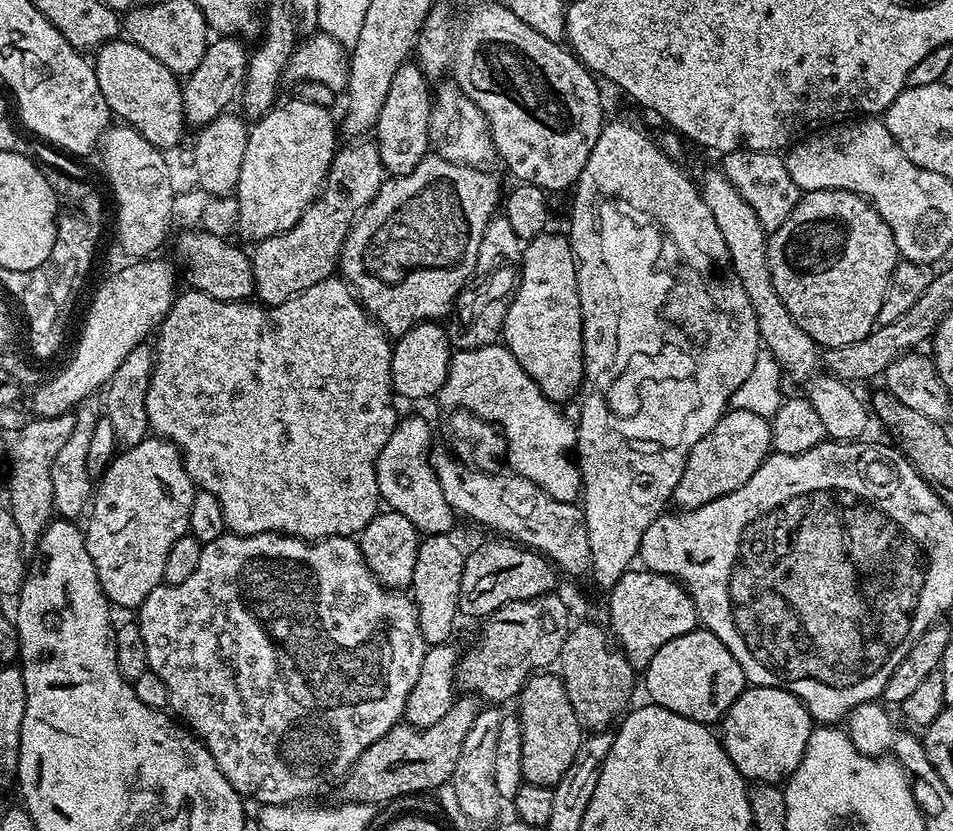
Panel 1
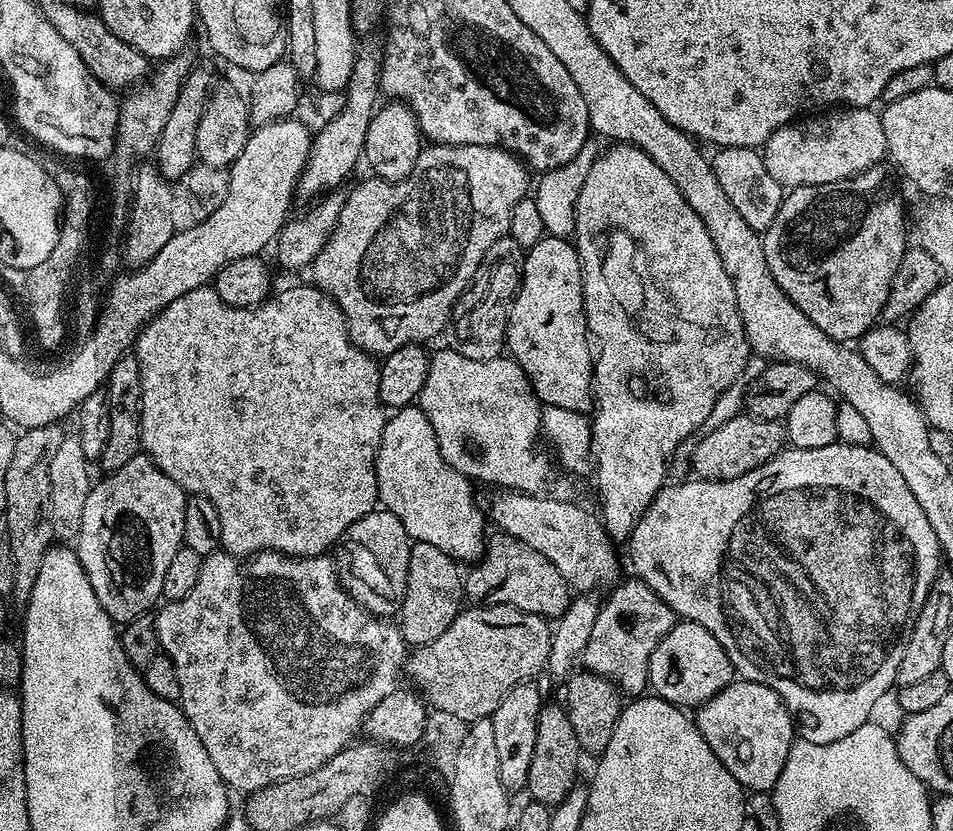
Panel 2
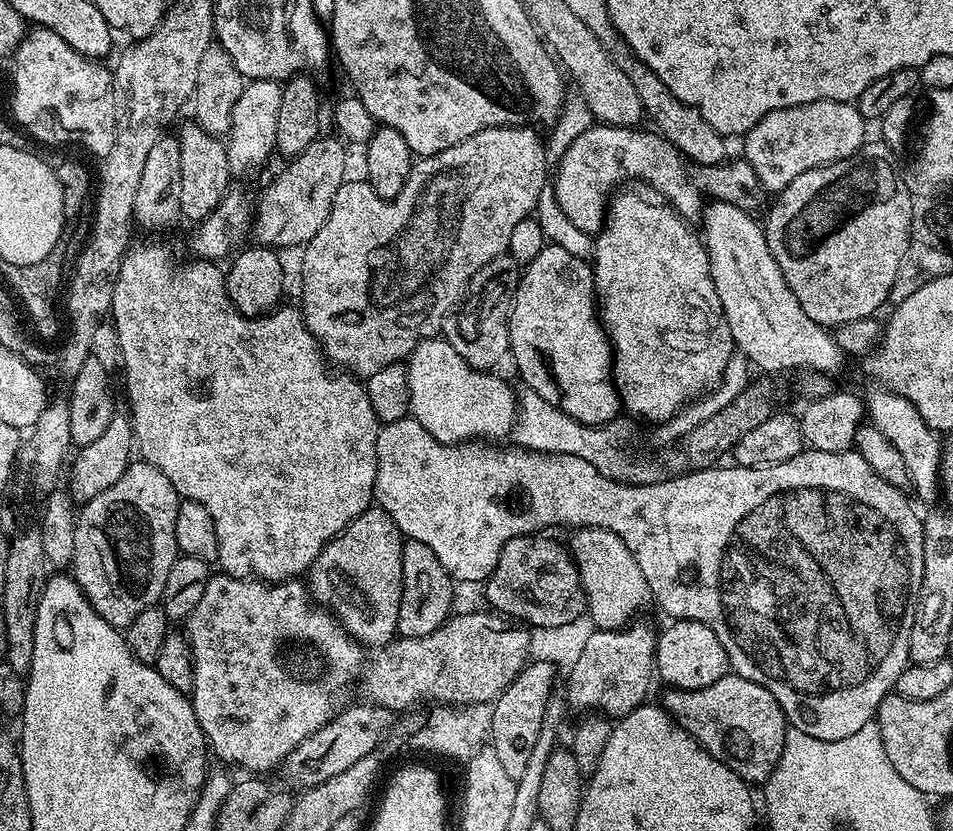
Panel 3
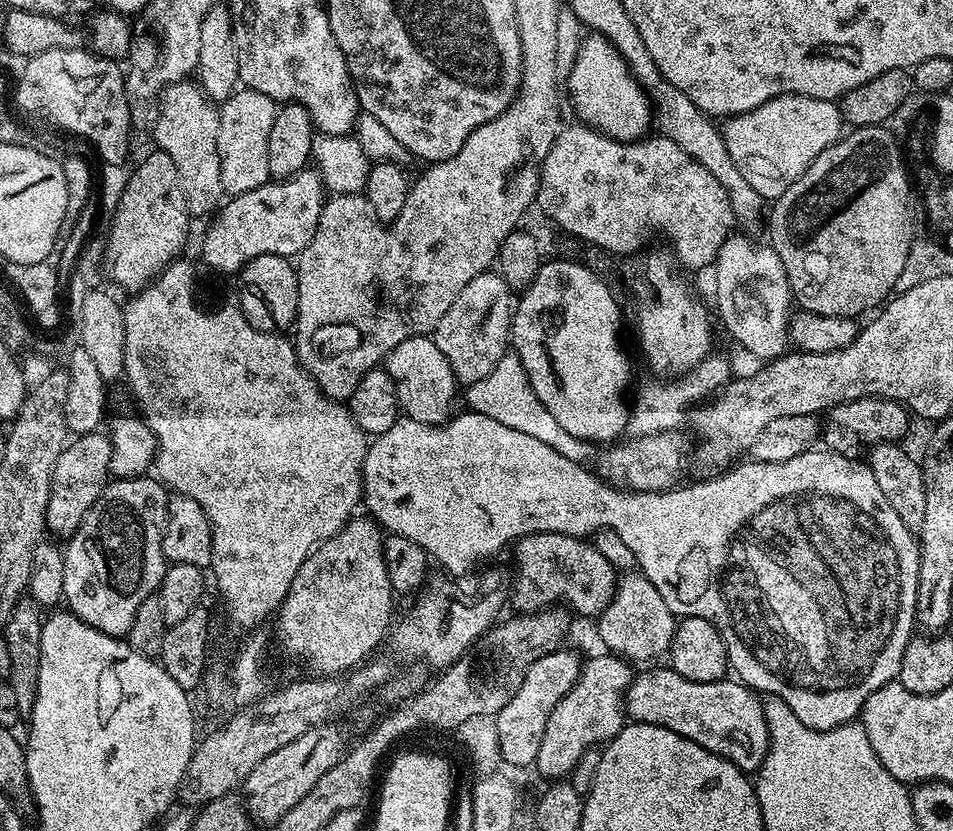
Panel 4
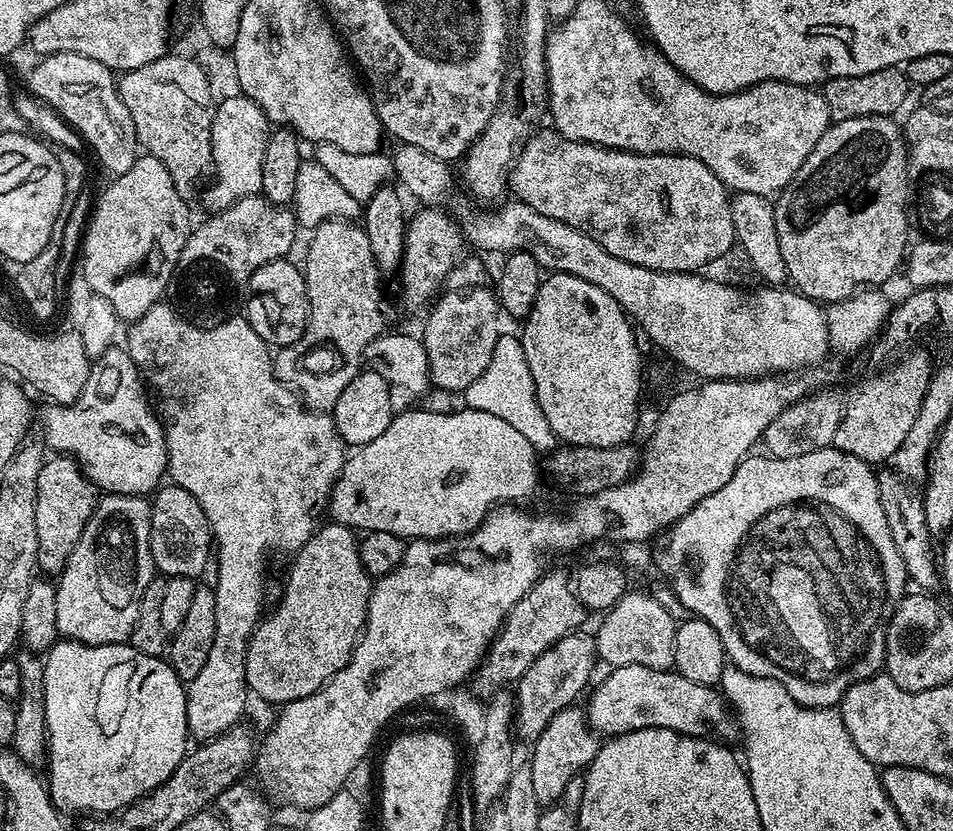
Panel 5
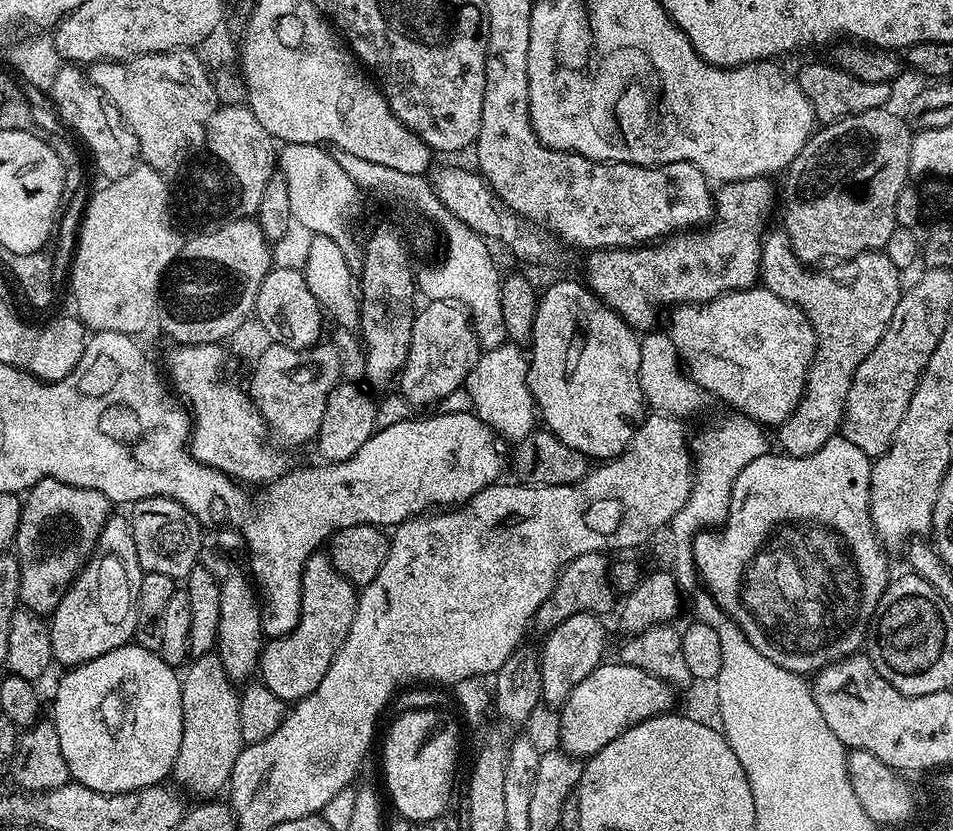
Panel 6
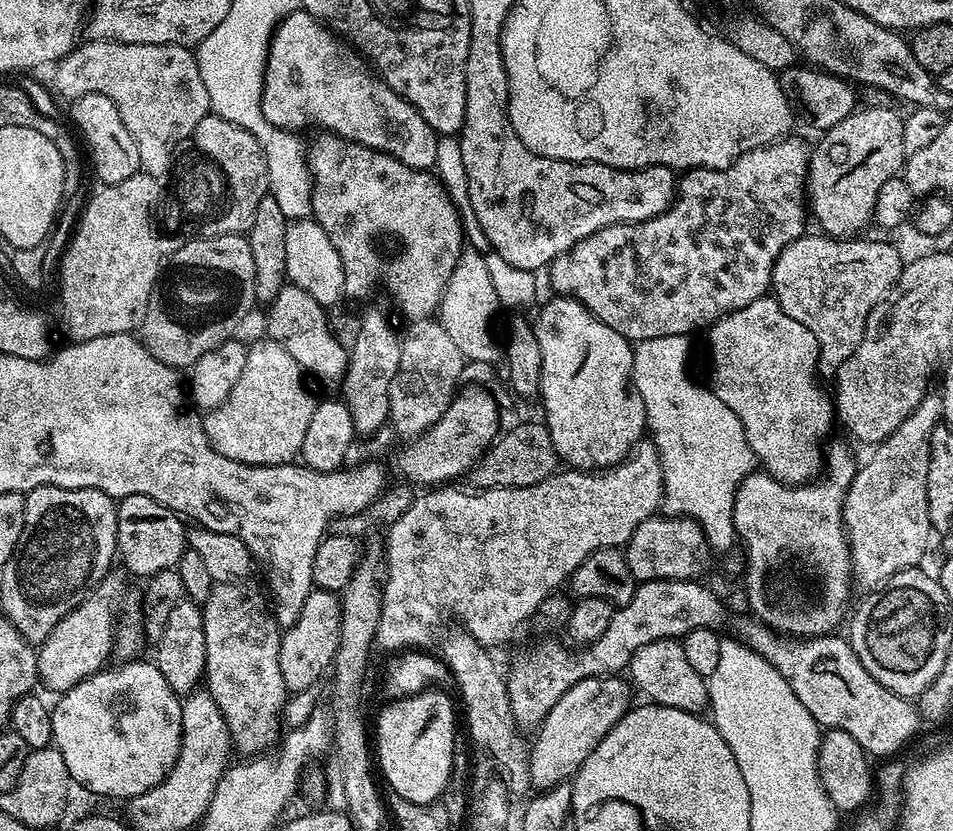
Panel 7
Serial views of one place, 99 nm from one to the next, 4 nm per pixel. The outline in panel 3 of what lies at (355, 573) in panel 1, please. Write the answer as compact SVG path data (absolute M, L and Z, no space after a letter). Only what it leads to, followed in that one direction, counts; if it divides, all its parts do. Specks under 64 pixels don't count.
M223 574L209 575L208 585L194 610L190 610L188 619L183 621L183 631L188 638L188 645L192 651L192 665L194 666L194 682L190 699L192 709L198 718L198 726L202 730L207 747L211 755L221 765L236 768L245 768L248 774L268 774L271 768L279 769L292 751L314 730L326 726L332 721L332 717L340 712L349 703L348 691L354 688L359 681L365 667L365 649L356 640L349 636L348 631L339 624L336 617L326 608L320 607L308 590L307 583L303 579L281 580L279 584L270 584L262 580L243 580Z

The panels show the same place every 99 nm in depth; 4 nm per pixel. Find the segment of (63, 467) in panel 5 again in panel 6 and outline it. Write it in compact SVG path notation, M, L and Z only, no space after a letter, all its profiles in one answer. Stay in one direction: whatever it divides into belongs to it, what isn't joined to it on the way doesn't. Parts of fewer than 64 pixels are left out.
M40 480L28 489L22 500L22 514L14 545L14 555L20 561L20 604L23 607L41 614L50 614L55 610L66 590L75 582L76 575L84 569L88 557L95 552L100 531L109 515L110 501L98 490L70 486L57 480Z

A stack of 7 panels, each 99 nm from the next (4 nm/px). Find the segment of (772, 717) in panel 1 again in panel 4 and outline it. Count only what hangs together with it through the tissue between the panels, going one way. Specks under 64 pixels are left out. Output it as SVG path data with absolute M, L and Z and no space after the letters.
M671 666L656 668L653 672L633 675L632 684L626 693L626 716L637 724L653 724L666 730L674 730L674 734L682 734L682 738L690 738L690 742L698 742L706 750L734 762L746 774L759 773L762 762L768 753L768 719L764 713L764 700L747 684L736 678L725 678L714 682L690 682L690 678L682 678Z

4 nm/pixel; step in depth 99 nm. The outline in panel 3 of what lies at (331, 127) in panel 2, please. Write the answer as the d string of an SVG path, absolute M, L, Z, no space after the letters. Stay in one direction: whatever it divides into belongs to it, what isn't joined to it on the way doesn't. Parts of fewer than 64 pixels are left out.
M324 134L306 146L301 156L285 163L288 165L277 174L276 180L269 182L260 201L255 201L250 232L256 235L257 245L273 250L292 248L295 244L303 246L310 238L314 238L314 234L318 234L318 230L322 230L322 222L326 222L330 214L334 194L338 194L346 179L344 148L346 144L343 139Z

